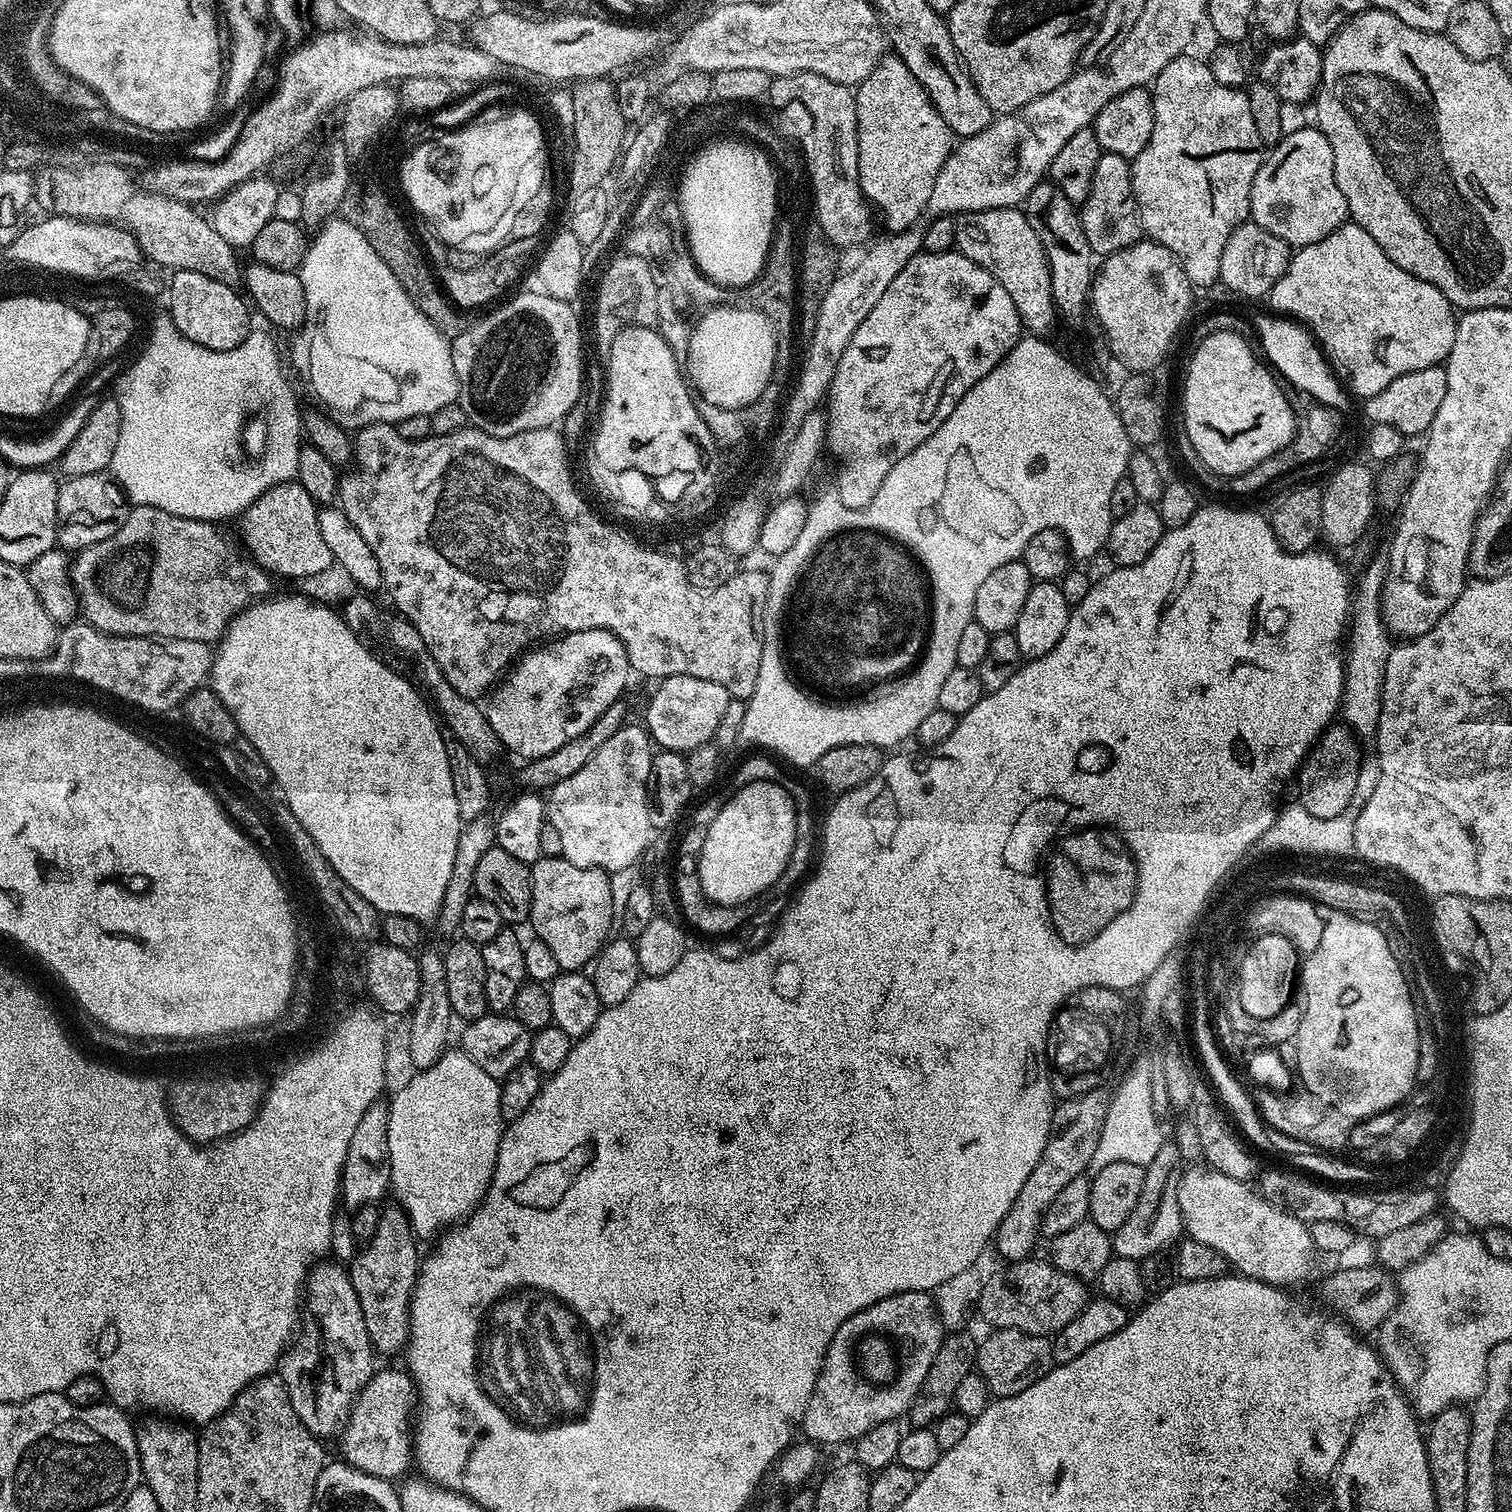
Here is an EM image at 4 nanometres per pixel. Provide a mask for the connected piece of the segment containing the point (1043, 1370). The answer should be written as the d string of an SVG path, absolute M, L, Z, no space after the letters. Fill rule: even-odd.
M998 1328L989 1333L985 1340L979 1341L975 1367L993 1397L1018 1394L1026 1390L1026 1386L1034 1386L1034 1382L1038 1382L1054 1367L1049 1337L1026 1334L1017 1328Z

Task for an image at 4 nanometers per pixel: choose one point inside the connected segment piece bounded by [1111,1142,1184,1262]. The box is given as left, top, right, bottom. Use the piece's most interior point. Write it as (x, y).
(1156, 1220)

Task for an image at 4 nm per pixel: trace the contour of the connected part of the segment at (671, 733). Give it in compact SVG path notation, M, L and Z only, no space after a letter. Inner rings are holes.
M665 676L648 704L646 727L649 736L661 749L687 754L713 739L722 714L726 711L729 694L718 682L706 682L689 676Z

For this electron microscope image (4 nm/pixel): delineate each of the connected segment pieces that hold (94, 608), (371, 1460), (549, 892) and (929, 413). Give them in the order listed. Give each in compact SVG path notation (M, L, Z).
M135 505L129 511L126 522L110 538L98 542L89 548L81 548L75 553L70 564L72 573L72 590L76 593L78 612L87 623L93 624L100 632L109 632L112 636L151 636L162 640L193 640L211 645L223 637L232 617L273 595L273 577L263 570L255 561L246 555L245 549L238 543L235 535L227 536L219 523L210 520L191 520L174 514L166 514L166 510L158 510L154 506Z
M396 1368L373 1371L348 1413L348 1422L338 1443L344 1455L341 1456L343 1463L383 1480L399 1481L405 1475L403 1472L414 1464L414 1381L411 1375Z
M541 855L539 858L532 861L530 865L532 869L532 905L530 906L530 914L528 920L534 931L535 939L541 940L546 944L547 949L554 956L558 966L565 972L579 972L587 969L589 965L599 956L601 949L609 939L612 924L614 928L614 913L612 911L612 895L610 894L610 876L609 873L603 872L601 868L583 868L582 866L574 866L574 862L564 859L563 856L548 857Z
M923 250L911 258L910 262L907 262L906 266L899 271L898 276L894 278L894 282L887 287L882 298L875 303L870 314L854 331L849 345L842 353L841 361L838 362L832 384L828 388L826 448L829 453L832 451L836 455L836 460L840 463L840 473L836 476L836 484L840 487L839 503L845 504L847 508L865 508L874 498L874 494L878 494L878 486L882 486L882 478L886 478L886 474L890 474L894 462L898 462L898 458L906 458L906 454L910 454L910 450L922 446L922 442L926 442L926 438L930 438L930 434L934 434L934 430L938 430L938 426L942 426L942 422L946 422L946 418L950 418L950 413L954 411L954 406L958 406L960 399L982 378L986 378L986 374L990 374L990 370L994 370L994 366L998 366L998 362L1002 362L1002 358L1016 345L1016 341L1021 339L1021 336L1022 325L1014 302L1010 302L1010 294L1006 294L1006 290L1002 290L999 282L985 268L970 262L970 258L966 258L961 252L955 250L946 252Z

